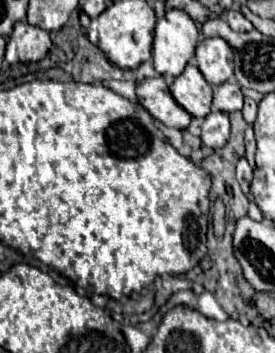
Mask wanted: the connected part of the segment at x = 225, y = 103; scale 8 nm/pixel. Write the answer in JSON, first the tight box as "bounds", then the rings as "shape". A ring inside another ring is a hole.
{"bounds":[213,83,243,113],"shape":[[[223,83],[213,87],[213,111],[233,113],[243,107],[243,93],[237,83]]]}

